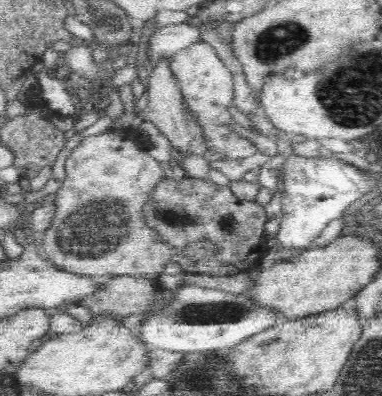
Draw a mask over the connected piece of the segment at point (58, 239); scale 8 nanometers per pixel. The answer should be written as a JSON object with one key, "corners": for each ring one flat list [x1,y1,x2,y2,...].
{"corners":[[116,128,82,137,79,145,71,150,65,160,64,168,65,180,56,192,58,208,51,225,44,230,42,237,42,254,75,274,107,277,131,275,154,279,154,274,164,269,165,263,173,254,169,246,155,242,155,232,143,226,139,212,147,193,163,175,158,160,141,151,131,133]]}

